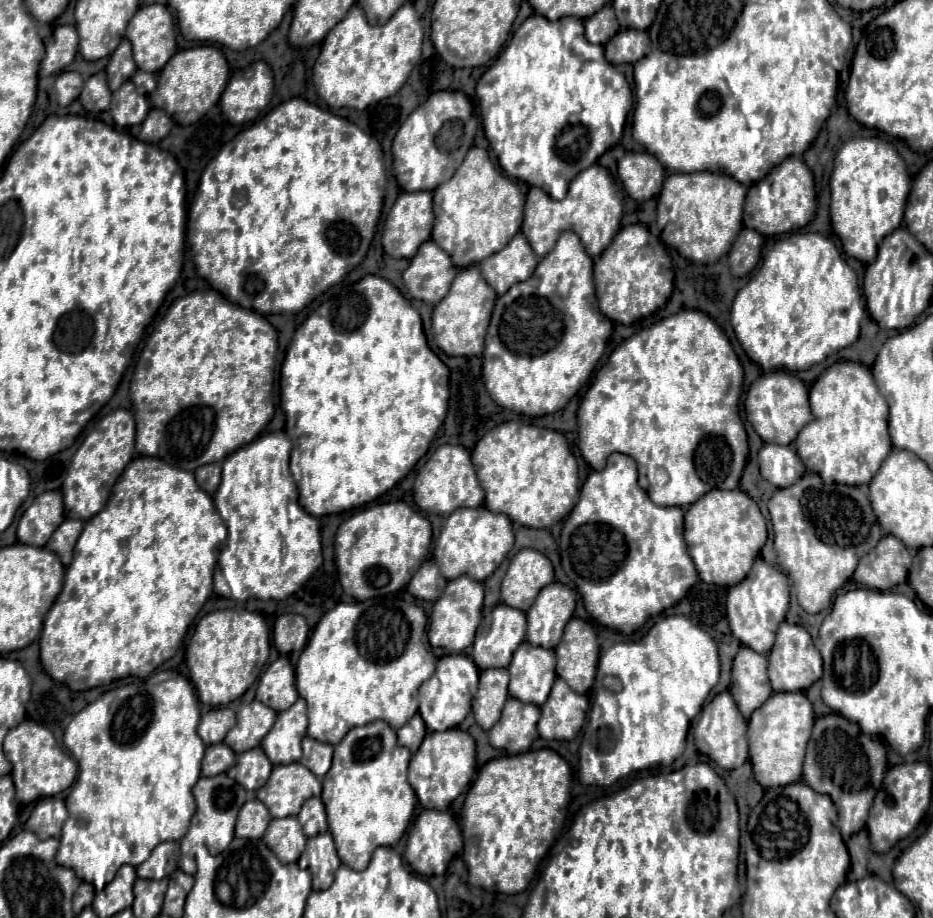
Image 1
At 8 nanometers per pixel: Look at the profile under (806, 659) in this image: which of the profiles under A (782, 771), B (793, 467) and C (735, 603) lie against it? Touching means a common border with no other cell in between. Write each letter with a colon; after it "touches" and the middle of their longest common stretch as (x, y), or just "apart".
A: touches (789, 691)
B: apart
C: touches (774, 636)

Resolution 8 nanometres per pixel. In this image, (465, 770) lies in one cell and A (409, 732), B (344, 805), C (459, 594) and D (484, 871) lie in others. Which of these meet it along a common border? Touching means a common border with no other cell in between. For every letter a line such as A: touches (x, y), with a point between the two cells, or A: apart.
A: touches (421, 743)
B: touches (409, 782)
C: apart
D: touches (473, 779)

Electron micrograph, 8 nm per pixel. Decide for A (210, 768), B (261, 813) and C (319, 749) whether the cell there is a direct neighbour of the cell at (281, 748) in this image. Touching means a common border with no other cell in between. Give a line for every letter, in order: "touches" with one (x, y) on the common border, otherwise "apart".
A: apart
B: apart
C: touches (301, 748)

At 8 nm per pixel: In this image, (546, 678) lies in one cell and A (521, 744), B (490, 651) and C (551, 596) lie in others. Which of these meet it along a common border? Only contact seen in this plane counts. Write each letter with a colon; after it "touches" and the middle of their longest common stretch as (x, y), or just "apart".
A: touches (524, 701)
B: touches (513, 653)
C: touches (538, 645)

